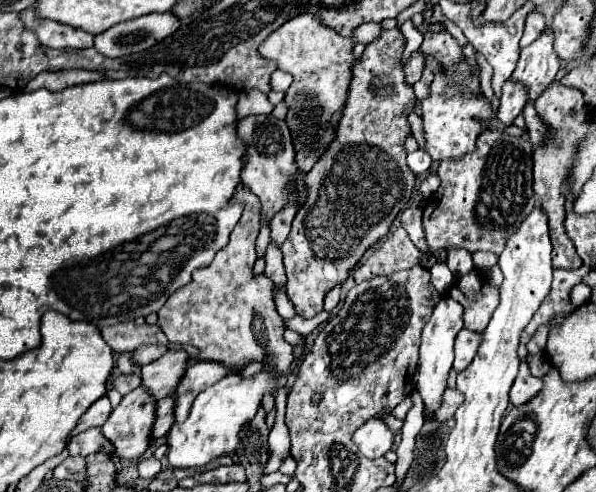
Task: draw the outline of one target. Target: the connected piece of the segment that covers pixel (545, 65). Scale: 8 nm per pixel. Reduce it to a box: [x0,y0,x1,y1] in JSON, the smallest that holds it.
[513,22,561,102]

